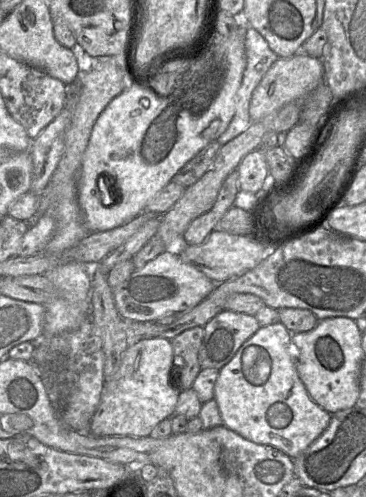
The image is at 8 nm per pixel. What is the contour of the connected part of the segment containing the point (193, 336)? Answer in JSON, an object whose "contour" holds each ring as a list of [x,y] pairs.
{"contour":[[[204,327],[188,329],[171,340],[173,347],[174,381],[179,390],[187,390],[201,371],[199,350],[203,342]]]}

